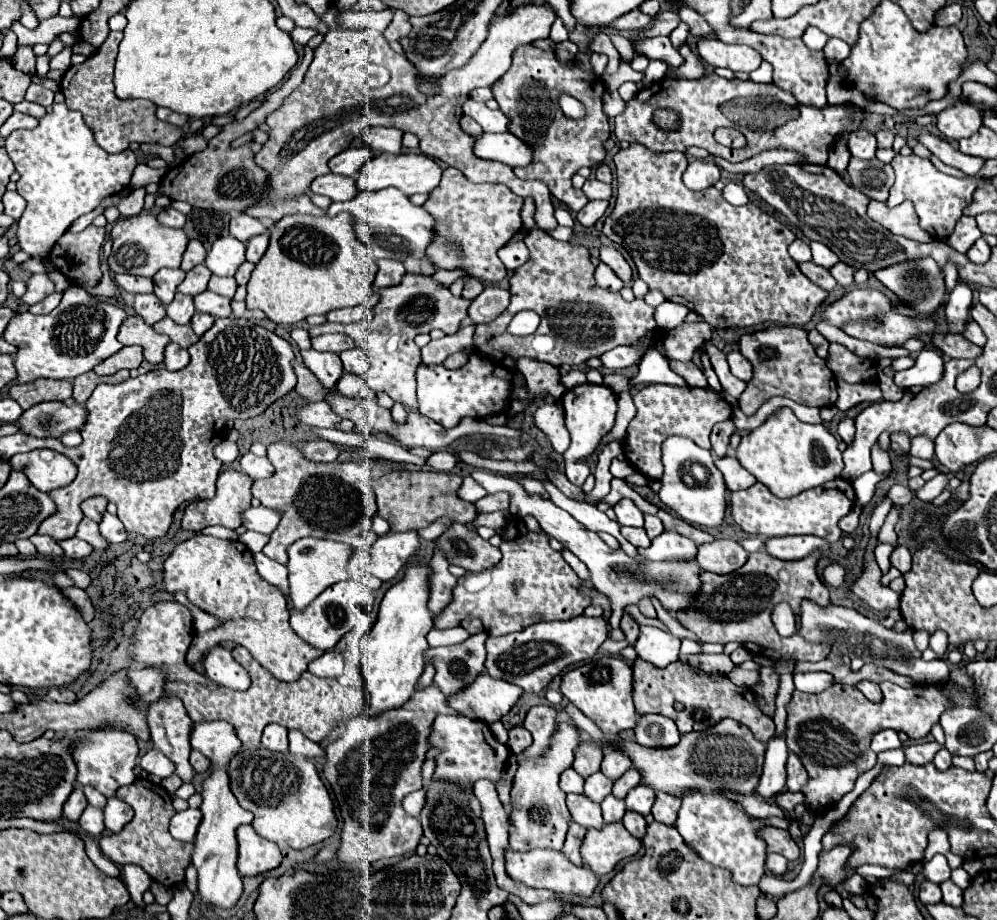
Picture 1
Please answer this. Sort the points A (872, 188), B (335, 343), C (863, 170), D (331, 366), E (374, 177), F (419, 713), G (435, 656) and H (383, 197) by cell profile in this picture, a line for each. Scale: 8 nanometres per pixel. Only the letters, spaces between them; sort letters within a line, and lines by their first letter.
A C
B
D
E
F
G
H

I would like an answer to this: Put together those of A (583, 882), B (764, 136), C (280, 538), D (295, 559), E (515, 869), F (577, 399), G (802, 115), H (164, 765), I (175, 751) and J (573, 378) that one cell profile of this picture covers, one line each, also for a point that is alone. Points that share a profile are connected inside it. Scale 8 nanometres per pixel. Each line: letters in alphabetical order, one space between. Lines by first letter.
A E
B G
C
D
F
H
I
J

